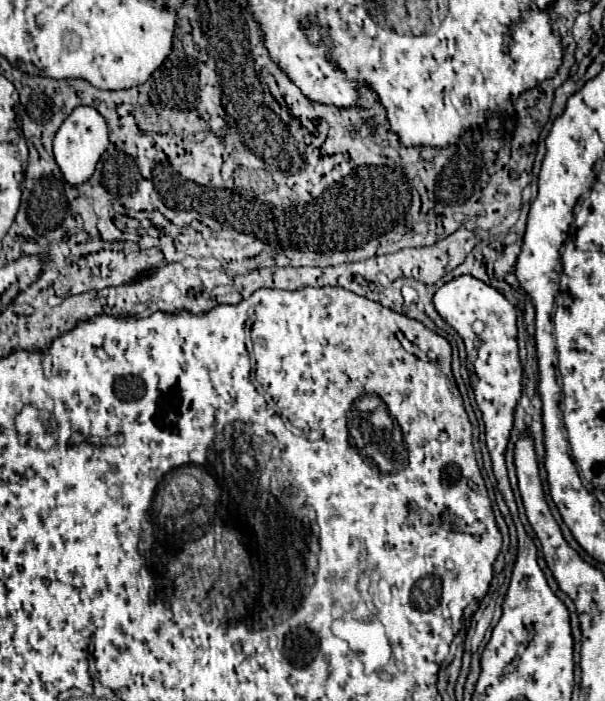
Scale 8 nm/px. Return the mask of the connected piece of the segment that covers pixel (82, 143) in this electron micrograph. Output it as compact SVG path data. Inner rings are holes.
M77 107L67 119L65 123L59 127L55 141L53 141L53 153L55 153L55 161L65 177L65 181L73 187L83 185L85 181L89 181L89 177L95 171L95 165L101 159L101 153L107 149L109 145L109 131L107 131L107 123L105 119L91 107Z

